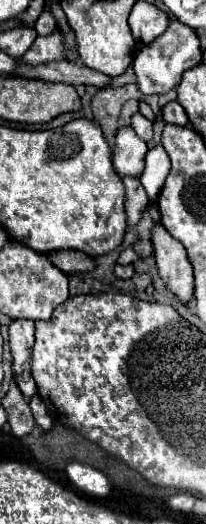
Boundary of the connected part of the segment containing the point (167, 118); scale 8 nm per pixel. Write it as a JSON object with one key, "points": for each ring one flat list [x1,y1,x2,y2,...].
{"points":[[170,102,162,108,162,118,166,124,174,124,174,126,186,126,188,124,188,116,184,112,184,108,178,102]]}

